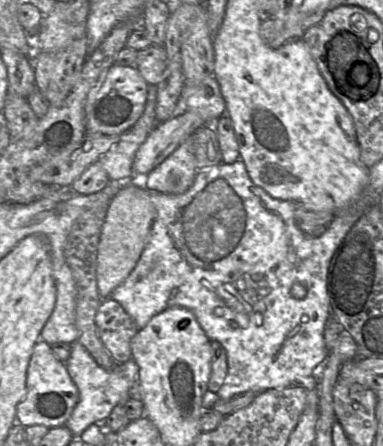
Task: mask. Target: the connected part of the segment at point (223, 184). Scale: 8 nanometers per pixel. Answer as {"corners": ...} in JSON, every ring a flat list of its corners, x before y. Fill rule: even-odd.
{"corners":[[241,159,232,163,219,163,215,166,198,170,192,186,184,193,177,195,149,192,156,209,147,244,137,265,109,298,119,302,127,313,135,320,139,329,162,311,182,307,190,310,210,340,222,344,227,354,228,373,224,384,217,393,219,399,228,400,248,391,261,392,268,389,283,389,292,385,304,384,309,390,317,389,313,376,319,372,329,356,324,340,324,330,331,315,331,305,328,293,328,271,331,259,346,230,326,230,319,237,311,237,298,229,294,222,294,211,297,204,272,198,263,189,256,186,250,179]]}

